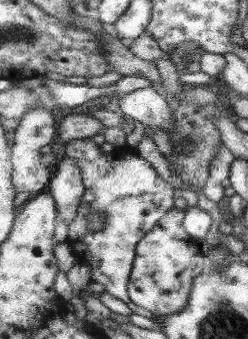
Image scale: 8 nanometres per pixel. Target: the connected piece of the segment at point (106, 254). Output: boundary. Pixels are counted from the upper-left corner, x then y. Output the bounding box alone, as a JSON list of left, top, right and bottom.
[65,138,175,318]

